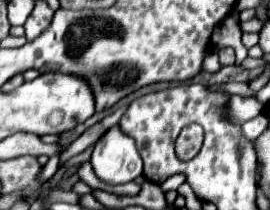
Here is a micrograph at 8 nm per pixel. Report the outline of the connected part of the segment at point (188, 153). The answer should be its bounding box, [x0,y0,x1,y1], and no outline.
[176,125,204,161]

